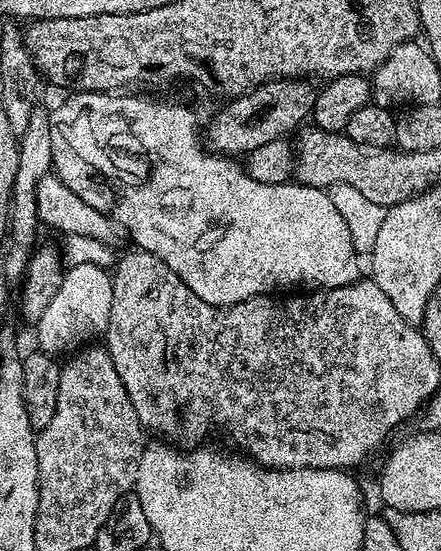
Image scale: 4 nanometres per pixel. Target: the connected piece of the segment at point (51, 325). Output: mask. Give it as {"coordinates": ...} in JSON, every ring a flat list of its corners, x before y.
{"coordinates":[[86,262,72,263,65,271,63,284,59,284,59,292,55,292,51,304,43,308,35,323,37,342,41,345,38,347,50,356,58,356,100,339,111,320,112,299,113,275,106,267]]}

